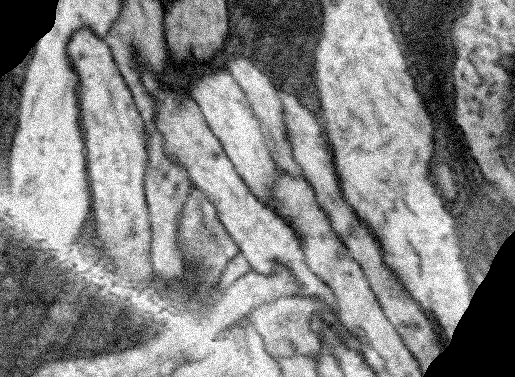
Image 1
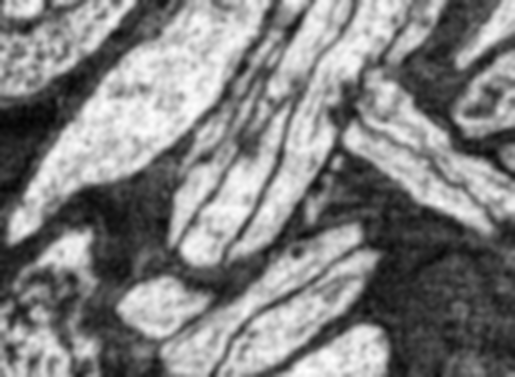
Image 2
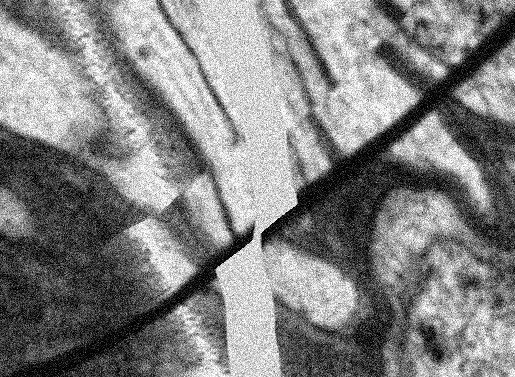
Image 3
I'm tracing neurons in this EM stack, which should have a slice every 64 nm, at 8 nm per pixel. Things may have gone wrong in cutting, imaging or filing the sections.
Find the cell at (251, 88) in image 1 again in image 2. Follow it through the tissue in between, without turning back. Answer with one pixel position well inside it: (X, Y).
(202, 180)

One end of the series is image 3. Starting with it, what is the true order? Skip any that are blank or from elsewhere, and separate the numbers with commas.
3, 2, 1

